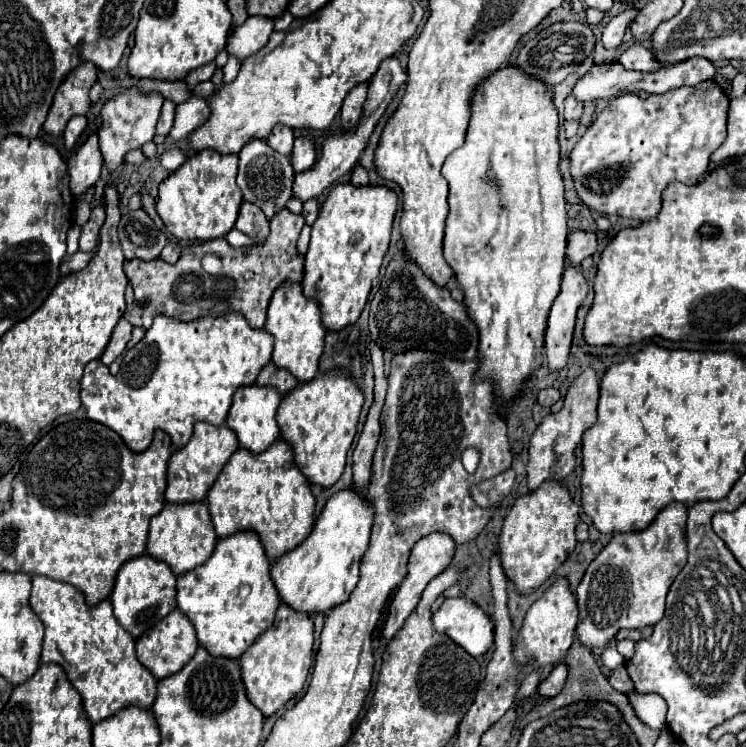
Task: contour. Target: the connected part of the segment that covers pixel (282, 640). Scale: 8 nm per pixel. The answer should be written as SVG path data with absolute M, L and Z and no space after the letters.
M280 604L272 628L268 628L258 638L258 642L252 644L252 648L248 648L244 656L240 656L240 670L246 696L264 714L264 718L276 714L304 688L312 664L312 632L314 624L310 616L298 614L286 604Z

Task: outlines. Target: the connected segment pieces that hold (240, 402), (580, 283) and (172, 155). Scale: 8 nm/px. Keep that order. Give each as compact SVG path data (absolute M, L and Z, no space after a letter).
M244 386L234 394L234 404L228 412L226 424L236 434L240 448L244 448L252 454L260 454L278 440L278 436L280 436L280 428L276 424L278 404L280 404L280 396L276 396L276 392L272 392L272 388Z
M568 268L564 272L560 294L556 296L552 304L548 326L546 326L546 336L544 336L546 338L546 344L544 344L546 360L548 360L550 372L564 368L568 362L576 310L580 302L586 298L586 292L588 292L586 278L578 270Z
M170 148L166 150L164 154L160 154L160 164L166 168L166 170L176 170L184 164L186 160L186 152L180 150L180 148Z

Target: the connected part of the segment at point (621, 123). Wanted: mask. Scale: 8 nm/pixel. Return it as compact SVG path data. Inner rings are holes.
M712 80L692 88L676 88L666 94L650 94L646 100L638 98L638 94L616 96L586 128L570 152L568 170L578 198L604 216L616 214L638 222L654 218L660 212L660 196L668 182L678 180L690 186L706 174L712 150L726 138L726 112L728 98Z

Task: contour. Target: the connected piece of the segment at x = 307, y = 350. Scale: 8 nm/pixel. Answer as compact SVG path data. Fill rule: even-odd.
M284 282L272 296L268 306L268 320L264 330L274 336L272 362L278 368L288 370L298 382L310 382L318 374L318 360L324 348L326 328L320 320L320 308L314 300L302 296L302 286L294 282Z

